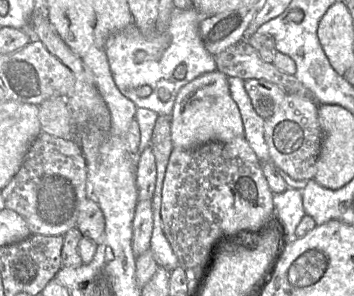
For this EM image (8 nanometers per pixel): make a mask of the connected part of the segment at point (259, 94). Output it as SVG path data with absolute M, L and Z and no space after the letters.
M263 79L245 80L244 87L255 111L264 120L275 113L286 96L278 85Z

